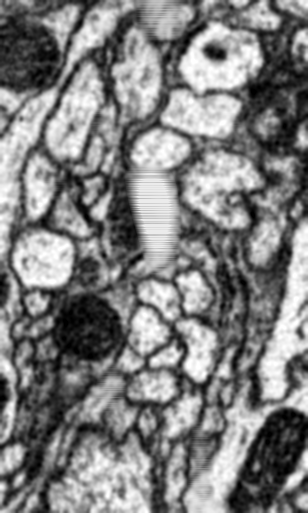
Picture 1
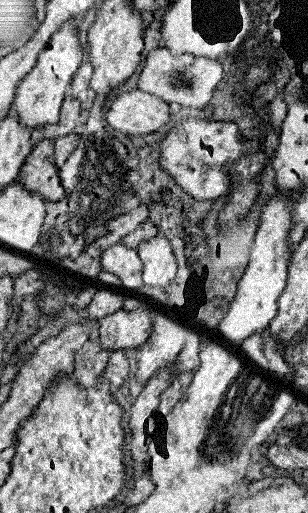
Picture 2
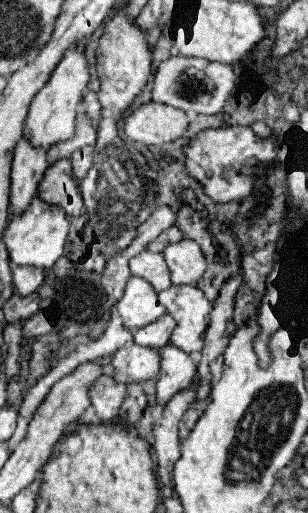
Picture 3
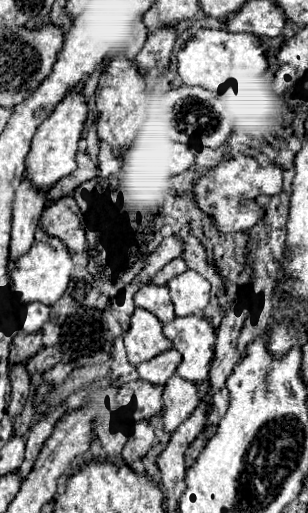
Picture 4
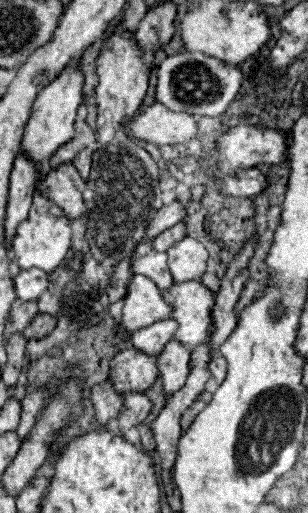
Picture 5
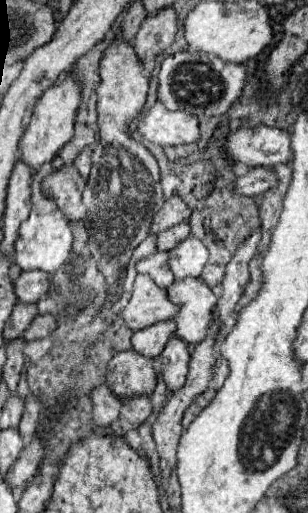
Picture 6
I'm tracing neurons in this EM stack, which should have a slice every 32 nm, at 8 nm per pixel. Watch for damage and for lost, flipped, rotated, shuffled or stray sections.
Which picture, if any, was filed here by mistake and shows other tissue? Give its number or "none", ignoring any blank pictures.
none

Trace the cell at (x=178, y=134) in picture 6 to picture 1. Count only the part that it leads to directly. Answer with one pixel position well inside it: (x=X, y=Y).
(x=158, y=150)

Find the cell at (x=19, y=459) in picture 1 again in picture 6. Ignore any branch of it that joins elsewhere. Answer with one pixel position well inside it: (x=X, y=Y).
(x=14, y=410)

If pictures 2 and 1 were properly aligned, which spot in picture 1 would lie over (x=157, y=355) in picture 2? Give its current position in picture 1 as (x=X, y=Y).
(x=183, y=413)

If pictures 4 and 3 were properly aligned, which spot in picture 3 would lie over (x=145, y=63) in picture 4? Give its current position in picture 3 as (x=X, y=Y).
(x=145, y=30)

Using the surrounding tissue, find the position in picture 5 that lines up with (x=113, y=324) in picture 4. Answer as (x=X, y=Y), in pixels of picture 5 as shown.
(x=109, y=290)

